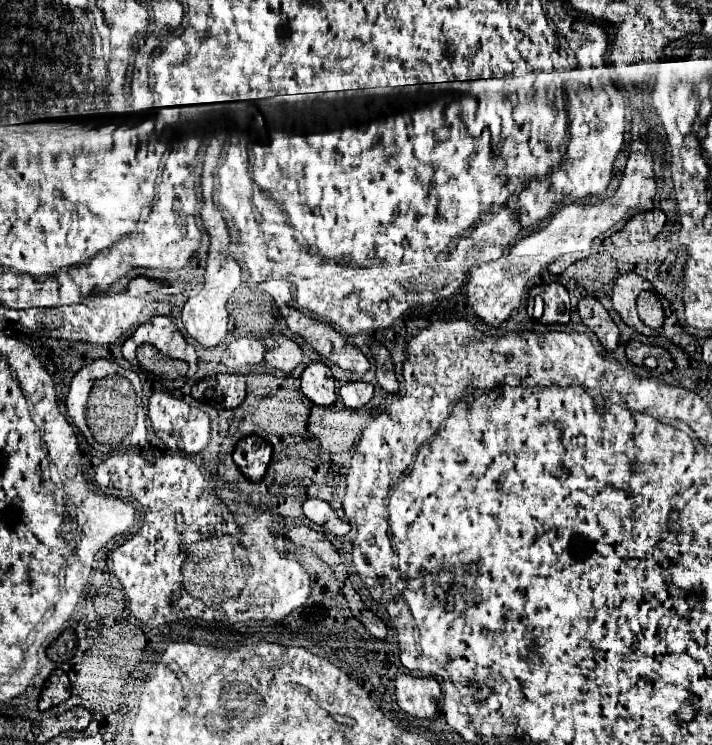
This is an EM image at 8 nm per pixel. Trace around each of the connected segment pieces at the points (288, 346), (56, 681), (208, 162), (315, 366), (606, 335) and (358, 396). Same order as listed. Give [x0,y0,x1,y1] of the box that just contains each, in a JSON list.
[[265,334,301,374],[39,670,71,710],[181,138,241,348],[301,362,337,406],[579,296,619,350],[339,382,373,410]]

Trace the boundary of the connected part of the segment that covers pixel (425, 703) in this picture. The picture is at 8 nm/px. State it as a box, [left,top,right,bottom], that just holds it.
[395,674,439,718]

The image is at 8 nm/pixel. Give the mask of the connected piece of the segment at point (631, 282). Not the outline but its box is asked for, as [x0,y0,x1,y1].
[613,272,653,336]

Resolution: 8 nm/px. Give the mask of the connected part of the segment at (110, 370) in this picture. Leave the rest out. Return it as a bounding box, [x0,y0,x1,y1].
[65,360,137,430]

